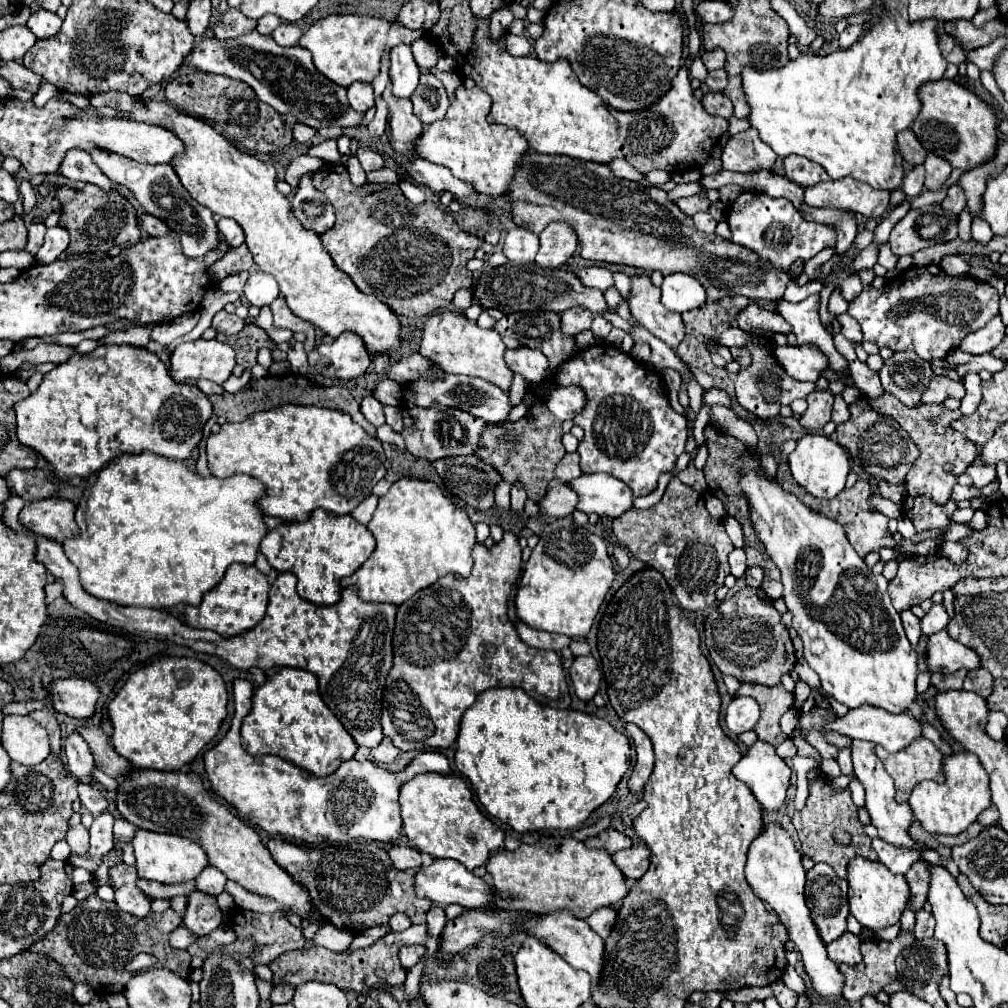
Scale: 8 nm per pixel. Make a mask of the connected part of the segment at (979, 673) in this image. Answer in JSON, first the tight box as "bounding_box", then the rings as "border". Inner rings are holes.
{"bounding_box":[963,667,993,699],"border":[[[981,667],[973,669],[973,671],[969,671],[963,689],[973,691],[973,693],[981,695],[983,699],[987,699],[991,695],[991,691],[993,691],[993,677],[989,675],[989,671],[985,671]]]}

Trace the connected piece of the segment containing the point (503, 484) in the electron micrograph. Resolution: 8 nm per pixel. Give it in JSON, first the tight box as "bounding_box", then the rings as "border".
{"bounding_box":[495,481,511,511],"border":[[[499,481],[497,487],[495,487],[495,505],[503,511],[509,511],[509,489],[511,485],[507,481]]]}

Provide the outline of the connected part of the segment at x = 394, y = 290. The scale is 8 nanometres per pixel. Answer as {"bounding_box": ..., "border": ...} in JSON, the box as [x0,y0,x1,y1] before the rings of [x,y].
{"bounding_box":[313,163,479,317],"border":[[[339,163],[323,165],[317,173],[313,173],[313,183],[317,191],[321,191],[335,207],[337,217],[333,229],[329,229],[321,237],[323,247],[329,251],[335,265],[351,277],[359,291],[375,295],[397,315],[423,317],[447,309],[455,291],[473,285],[467,261],[475,255],[479,239],[471,233],[461,231],[449,213],[437,213],[435,209],[431,211],[425,205],[413,205],[403,197],[397,185],[367,183],[363,187],[355,187],[349,181],[347,169]]]}

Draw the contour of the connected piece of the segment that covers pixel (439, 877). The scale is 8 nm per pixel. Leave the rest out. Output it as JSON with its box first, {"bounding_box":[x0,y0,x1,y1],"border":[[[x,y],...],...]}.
{"bounding_box":[415,859,515,911],"border":[[[437,859],[433,865],[421,867],[421,871],[417,871],[417,875],[415,875],[415,893],[419,897],[433,901],[433,903],[441,903],[441,905],[457,903],[463,909],[487,909],[487,911],[497,909],[499,899],[505,899],[505,901],[515,899],[511,893],[499,893],[495,887],[487,885],[481,877],[467,871],[465,867],[461,867],[461,863],[457,863],[453,859],[451,861],[449,859]]]}

